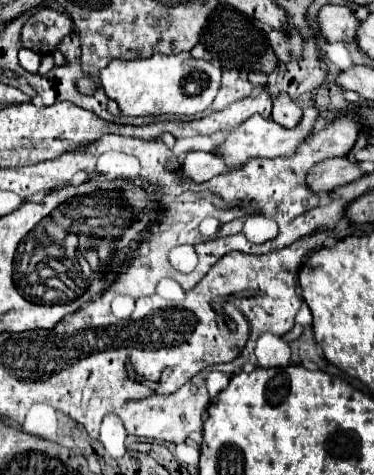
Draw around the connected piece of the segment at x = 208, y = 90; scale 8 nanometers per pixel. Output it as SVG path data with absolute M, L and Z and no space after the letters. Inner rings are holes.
M153 53L147 59L115 59L105 69L101 69L99 79L107 97L119 103L123 115L195 115L205 111L213 103L221 87L221 75L223 69L219 63L193 59L191 53Z

